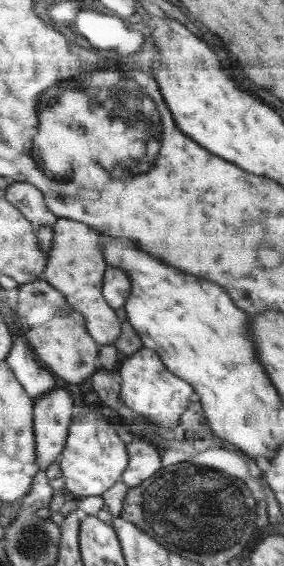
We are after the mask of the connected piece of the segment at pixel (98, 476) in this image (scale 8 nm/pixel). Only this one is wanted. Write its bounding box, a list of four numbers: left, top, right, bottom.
[56,408,127,498]

